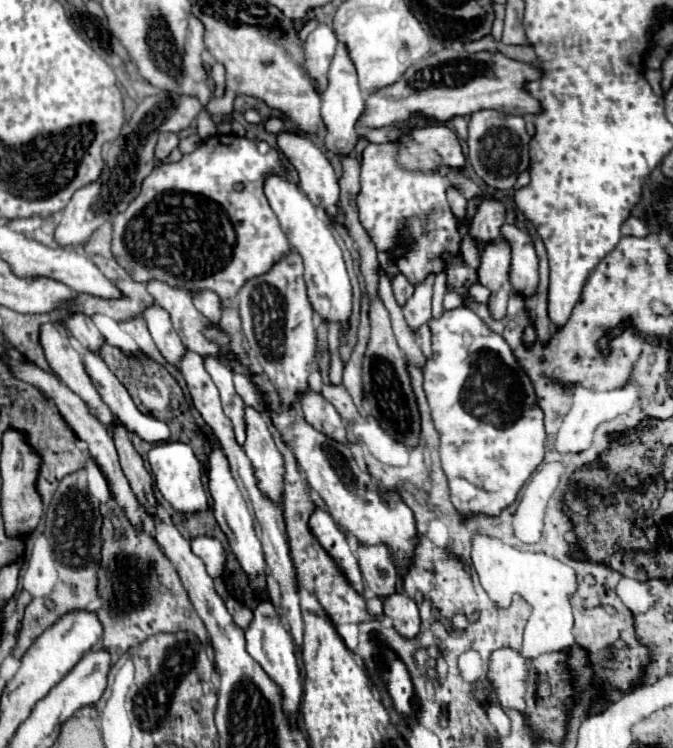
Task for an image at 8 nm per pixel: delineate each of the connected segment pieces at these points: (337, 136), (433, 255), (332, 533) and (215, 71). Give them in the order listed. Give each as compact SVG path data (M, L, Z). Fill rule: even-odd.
M338 42L336 54L334 54L330 70L328 70L328 88L322 94L322 120L328 126L328 136L326 136L324 144L330 152L348 156L354 150L354 146L358 142L358 132L354 126L356 126L358 116L364 110L364 100L366 100L366 96L362 96L354 62L348 56L348 48L346 48L346 44Z
M368 144L364 148L360 160L360 192L356 196L360 222L372 238L374 246L382 252L392 250L400 234L406 232L414 236L414 246L398 262L398 268L412 284L420 282L428 272L446 270L448 286L458 292L466 292L466 288L476 282L476 270L468 268L458 254L460 234L446 200L448 180L442 178L438 172L418 172L402 168L398 164L398 148L400 144ZM446 250L454 254L450 266L446 266L442 260L442 252Z
M320 508L314 510L314 514L310 516L310 528L314 532L314 536L320 540L320 544L326 548L326 552L338 562L338 566L342 568L344 576L348 578L348 582L362 592L362 576L360 576L360 568L358 568L358 560L352 554L348 542L344 540L342 532L336 528L334 520L322 512Z
M214 62L214 64L210 66L210 76L212 76L214 84L216 84L214 94L216 94L216 96L222 96L222 94L224 94L224 68L222 68L222 64Z

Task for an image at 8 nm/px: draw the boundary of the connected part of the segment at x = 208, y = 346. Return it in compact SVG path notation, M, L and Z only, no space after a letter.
M148 280L146 288L154 296L154 302L168 310L174 330L186 348L200 356L218 356L218 346L202 336L202 328L208 324L208 318L194 308L188 292L182 292L182 288L170 288L170 284L162 284L162 280Z

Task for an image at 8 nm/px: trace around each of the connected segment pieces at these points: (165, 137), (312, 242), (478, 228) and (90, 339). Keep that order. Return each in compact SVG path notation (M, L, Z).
M160 134L158 138L158 146L156 146L156 158L162 162L170 156L170 152L174 148L178 148L180 144L180 136L178 134Z
M276 172L266 174L264 194L266 194L266 200L270 202L270 208L278 216L278 222L286 238L290 240L292 248L296 248L296 252L304 260L304 280L306 280L308 298L314 310L324 320L334 320L340 324L340 330L346 330L350 308L352 308L352 288L350 288L348 272L342 260L342 250L336 244L328 224L324 220L318 220L314 204L308 200L308 196L302 194L296 184L288 182L284 176L278 176Z
M486 198L472 220L472 236L480 242L480 246L488 242L496 242L502 238L500 234L502 224L506 224L504 202L496 198Z
M72 312L66 316L66 324L64 324L66 330L70 330L70 334L80 340L80 344L86 348L86 350L98 350L104 342L104 336L98 332L98 328L94 326L94 322L80 314L80 312Z

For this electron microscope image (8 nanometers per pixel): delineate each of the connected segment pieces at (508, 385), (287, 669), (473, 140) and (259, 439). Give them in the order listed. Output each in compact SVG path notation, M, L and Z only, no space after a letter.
M456 308L456 310L446 310L442 312L440 318L432 318L430 322L430 332L432 332L432 358L426 360L424 364L424 392L432 410L432 420L434 426L440 434L440 458L442 458L442 468L448 476L448 484L450 484L450 498L452 504L466 516L474 516L474 514L490 514L496 516L500 514L506 506L510 506L516 500L518 490L524 486L524 482L532 476L532 472L542 464L544 460L544 442L546 442L546 432L544 432L544 416L542 410L538 408L536 402L536 394L534 394L534 386L526 374L526 370L518 364L516 356L512 354L510 346L506 344L506 340L500 334L494 334L488 324L470 308Z
M260 602L254 608L254 620L250 628L246 630L246 646L248 646L250 656L254 656L254 660L258 660L264 672L278 684L278 688L282 688L282 708L286 712L286 718L290 720L290 726L296 728L298 712L300 712L300 698L302 698L302 680L300 680L296 656L294 656L294 642L282 628L272 602Z
M478 110L468 122L468 160L474 172L496 190L508 190L516 184L516 178L528 168L528 144L530 134L522 116L504 114L498 110Z
M246 406L244 420L246 420L244 450L248 458L252 460L258 486L270 500L278 502L282 498L282 486L284 486L282 484L282 476L284 476L282 454L278 452L272 440L272 434L266 426L264 416L256 408Z

